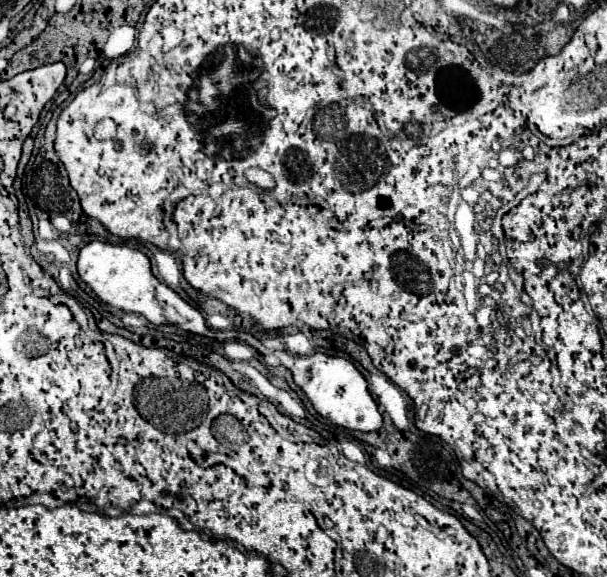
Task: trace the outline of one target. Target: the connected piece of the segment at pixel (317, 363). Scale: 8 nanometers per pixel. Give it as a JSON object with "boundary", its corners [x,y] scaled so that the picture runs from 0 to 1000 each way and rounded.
{"boundary":[[[455,610],[455,617],[465,634],[481,645],[488,669],[498,672],[530,724],[540,724],[554,738],[593,749],[616,749],[629,742],[629,718],[606,679],[606,666],[573,620],[540,614],[478,617],[474,610]]]}

